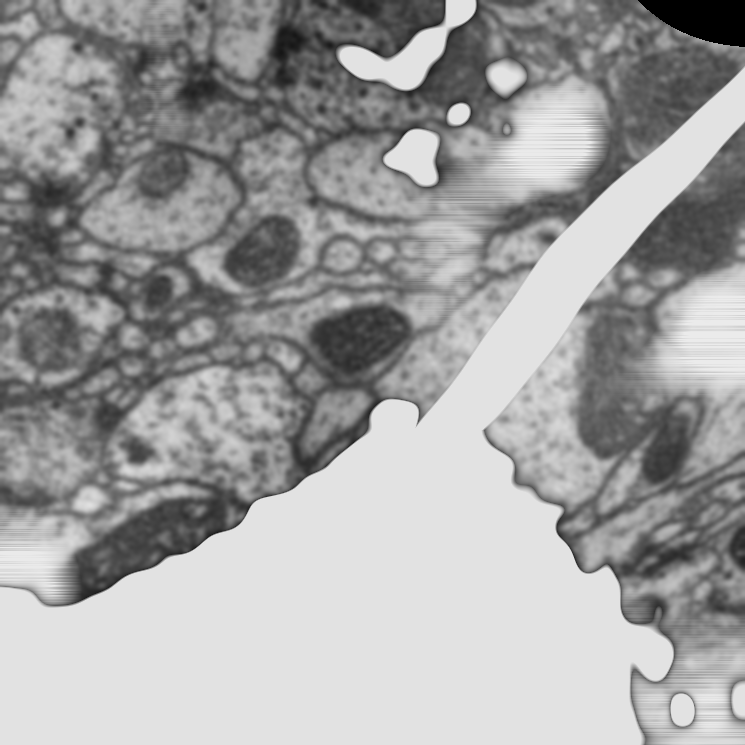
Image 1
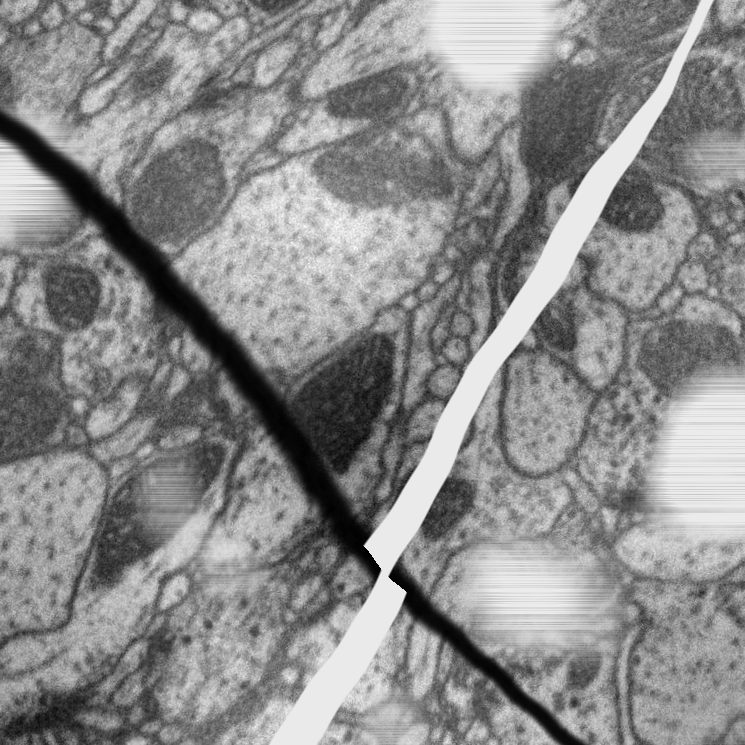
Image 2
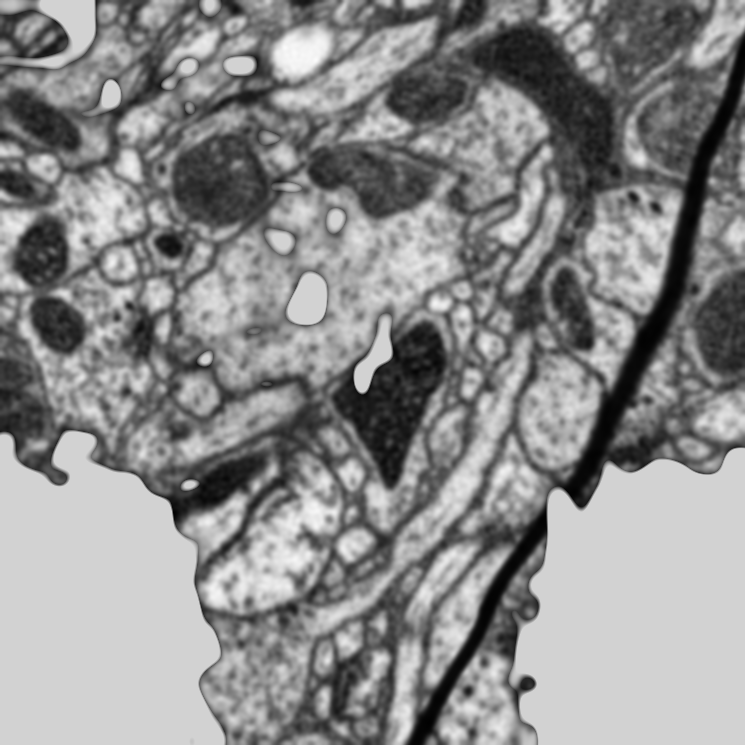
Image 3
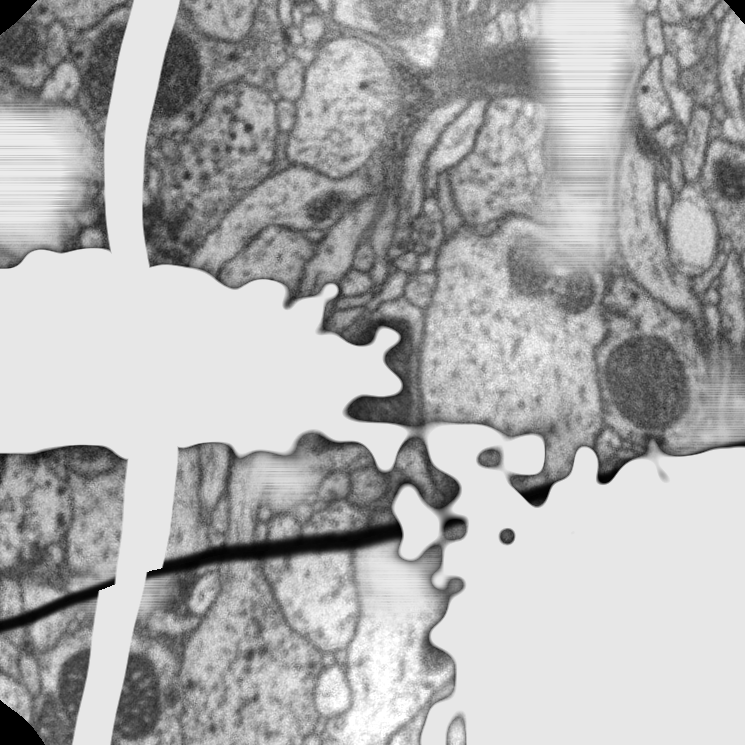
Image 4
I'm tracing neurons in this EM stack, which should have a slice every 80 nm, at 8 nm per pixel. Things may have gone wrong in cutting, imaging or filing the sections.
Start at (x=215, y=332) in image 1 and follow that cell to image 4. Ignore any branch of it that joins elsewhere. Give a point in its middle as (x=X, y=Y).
(x=283, y=530)

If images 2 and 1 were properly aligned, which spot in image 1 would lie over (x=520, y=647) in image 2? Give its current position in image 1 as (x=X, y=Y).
(x=130, y=150)

